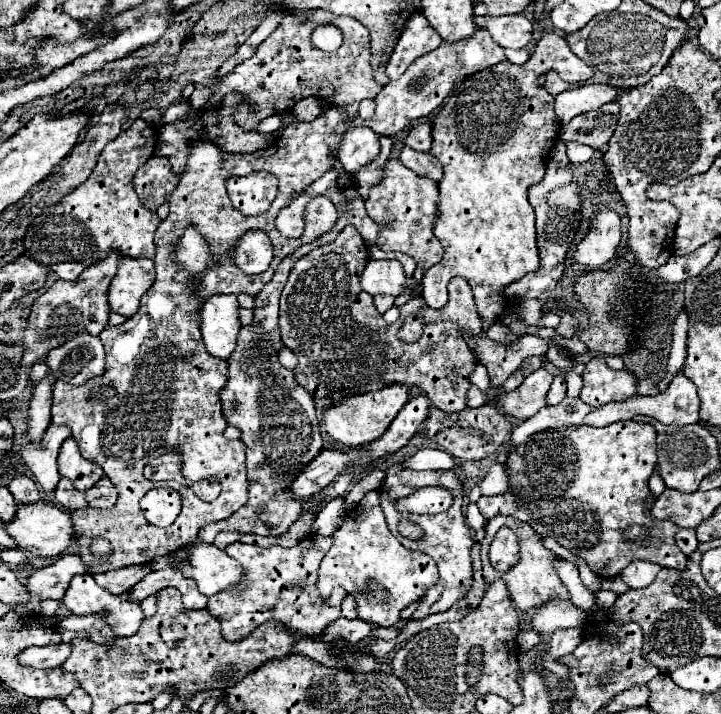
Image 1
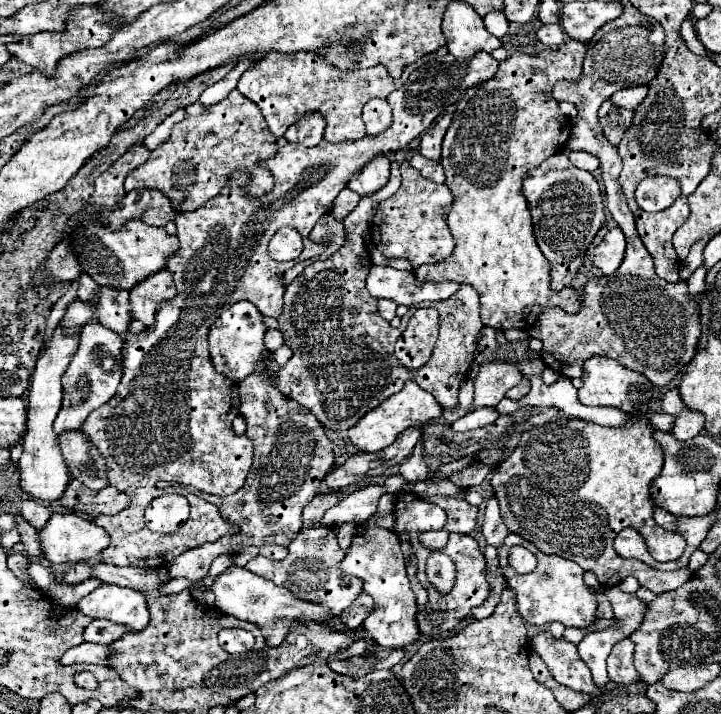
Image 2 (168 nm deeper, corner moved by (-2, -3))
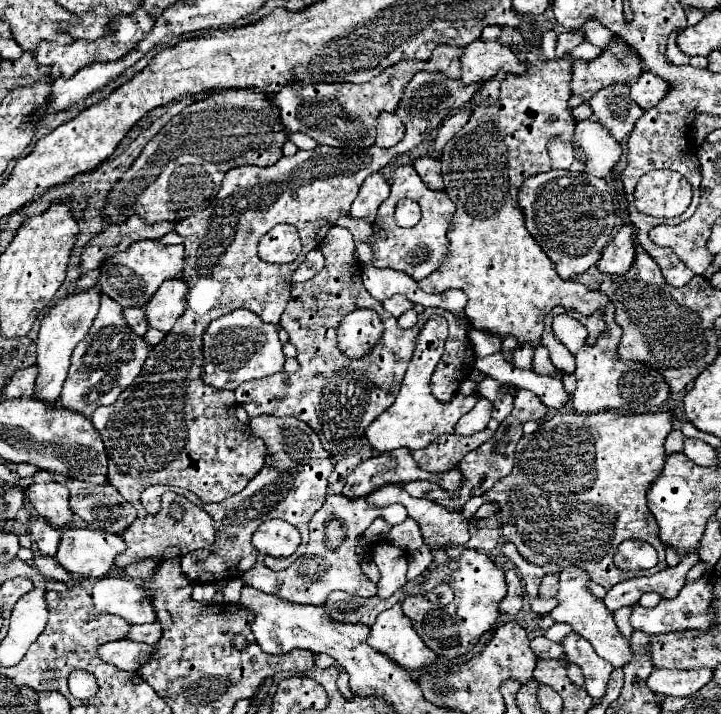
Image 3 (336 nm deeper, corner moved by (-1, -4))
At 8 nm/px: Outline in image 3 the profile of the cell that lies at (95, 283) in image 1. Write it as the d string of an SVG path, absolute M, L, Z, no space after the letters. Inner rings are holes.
M127 308L127 310L125 310L125 320L127 320L127 324L131 326L131 330L133 330L135 334L139 334L139 336L143 336L143 334L149 330L145 312L139 310L139 308Z

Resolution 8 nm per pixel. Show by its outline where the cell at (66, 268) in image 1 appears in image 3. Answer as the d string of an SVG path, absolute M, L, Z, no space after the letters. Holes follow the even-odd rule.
M101 294L101 308L99 314L87 332L87 336L77 344L73 356L67 380L63 384L63 392L59 396L59 404L63 408L81 412L83 416L91 416L99 406L113 404L117 396L133 384L133 380L139 376L151 346L127 328L127 322L123 320L123 308L115 304L111 298Z

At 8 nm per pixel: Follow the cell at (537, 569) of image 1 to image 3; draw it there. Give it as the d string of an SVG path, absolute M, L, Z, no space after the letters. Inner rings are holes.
M565 568L561 572L561 578L559 578L559 594L557 594L557 600L559 600L559 606L551 612L551 616L557 620L557 622L565 622L565 624L571 624L571 628L575 632L579 632L583 638L587 638L595 652L605 658L607 662L611 662L615 668L623 668L627 662L633 660L633 652L631 652L631 642L625 640L619 632L619 628L615 626L615 620L613 620L613 612L607 610L607 606L597 600L589 590L587 590L587 582L589 582L589 576L587 572L583 572L581 568Z

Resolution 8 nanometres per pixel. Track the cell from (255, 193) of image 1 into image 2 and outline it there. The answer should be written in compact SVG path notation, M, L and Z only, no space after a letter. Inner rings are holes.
M234 89L216 105L188 105L184 121L174 125L172 135L150 153L144 165L128 173L124 187L126 193L138 187L160 189L170 197L174 211L194 211L228 185L232 171L248 171L250 177L248 187L244 187L244 195L258 199L272 191L274 179L268 169L256 167L254 163L258 159L274 157L276 151L276 137L268 133L264 117L260 115L260 107ZM214 163L218 163L216 169Z

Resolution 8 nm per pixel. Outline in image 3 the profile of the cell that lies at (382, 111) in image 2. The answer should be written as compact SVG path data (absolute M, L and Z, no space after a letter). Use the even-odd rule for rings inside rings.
M383 112L377 118L377 142L375 144L379 148L391 148L391 146L399 144L399 140L403 140L403 136L405 136L403 122L395 114Z

